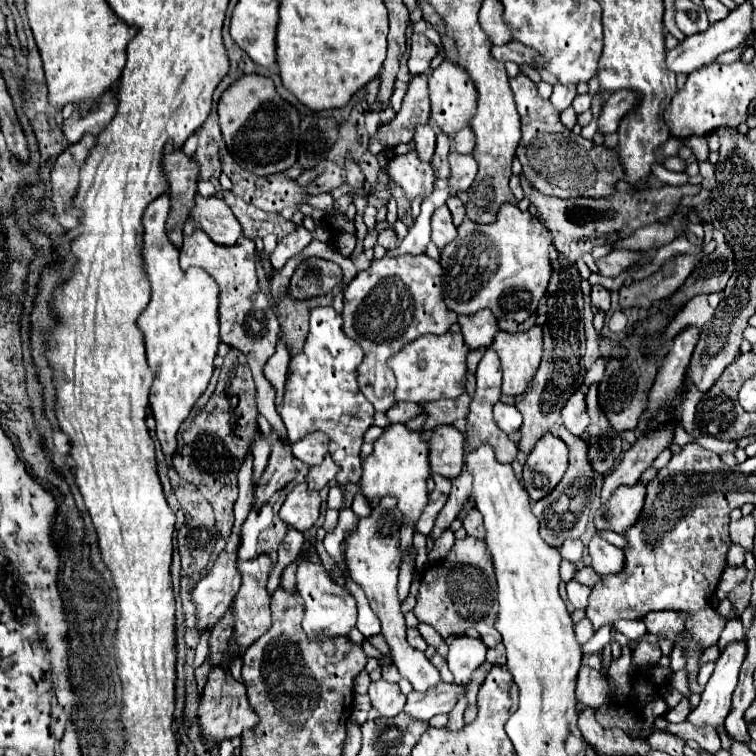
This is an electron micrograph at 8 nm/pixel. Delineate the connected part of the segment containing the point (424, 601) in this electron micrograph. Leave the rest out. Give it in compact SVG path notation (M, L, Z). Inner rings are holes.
M473 537L455 541L445 563L441 565L441 569L431 569L431 573L425 571L421 575L421 587L415 605L417 619L431 625L443 639L473 627L487 647L495 647L501 641L501 635L495 629L499 605L495 599L495 571L491 555L487 555L485 541Z

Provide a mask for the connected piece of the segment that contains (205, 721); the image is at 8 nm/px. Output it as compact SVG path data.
M213 667L209 673L209 681L203 689L203 701L199 705L199 725L203 731L203 743L221 743L223 739L239 737L245 729L251 729L259 723L259 717L249 705L245 685L231 677L231 671L223 667Z

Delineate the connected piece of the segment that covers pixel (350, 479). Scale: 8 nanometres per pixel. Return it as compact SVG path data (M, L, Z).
M317 307L311 311L309 335L303 351L291 359L291 377L285 387L283 407L279 415L287 427L289 441L295 443L311 431L323 431L329 435L329 453L341 467L337 473L339 487L359 483L361 479L361 457L359 449L365 431L373 425L375 409L357 385L357 367L363 361L363 349L353 343L343 331L341 315L333 307Z

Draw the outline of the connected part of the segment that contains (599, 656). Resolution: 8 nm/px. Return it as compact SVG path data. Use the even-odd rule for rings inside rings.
M603 651L585 655L585 657L583 657L583 665L591 667L591 669L597 669L597 671L603 671Z

